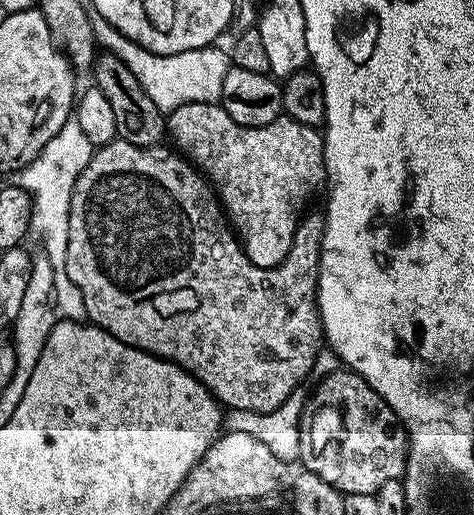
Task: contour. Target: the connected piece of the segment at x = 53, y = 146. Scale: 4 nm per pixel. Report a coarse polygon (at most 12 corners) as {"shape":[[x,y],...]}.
{"shape":[[74,119],[21,171],[30,232],[63,241],[77,175],[93,146]]}

